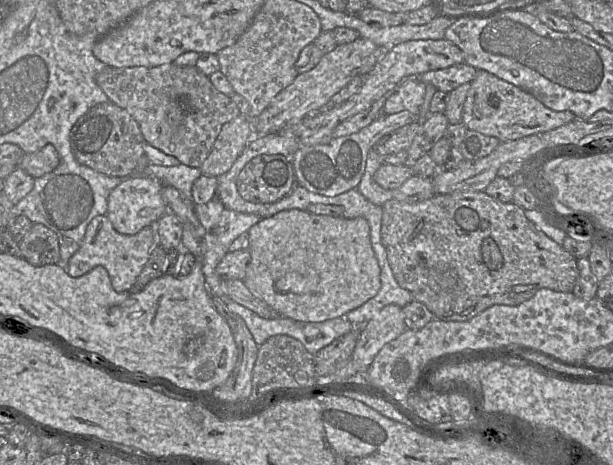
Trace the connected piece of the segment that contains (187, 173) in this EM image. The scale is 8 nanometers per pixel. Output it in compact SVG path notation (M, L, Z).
M148 164L142 174L158 179L163 185L169 185L177 189L187 200L191 202L192 186L201 176L199 168L189 167L183 164L178 166L159 166Z

